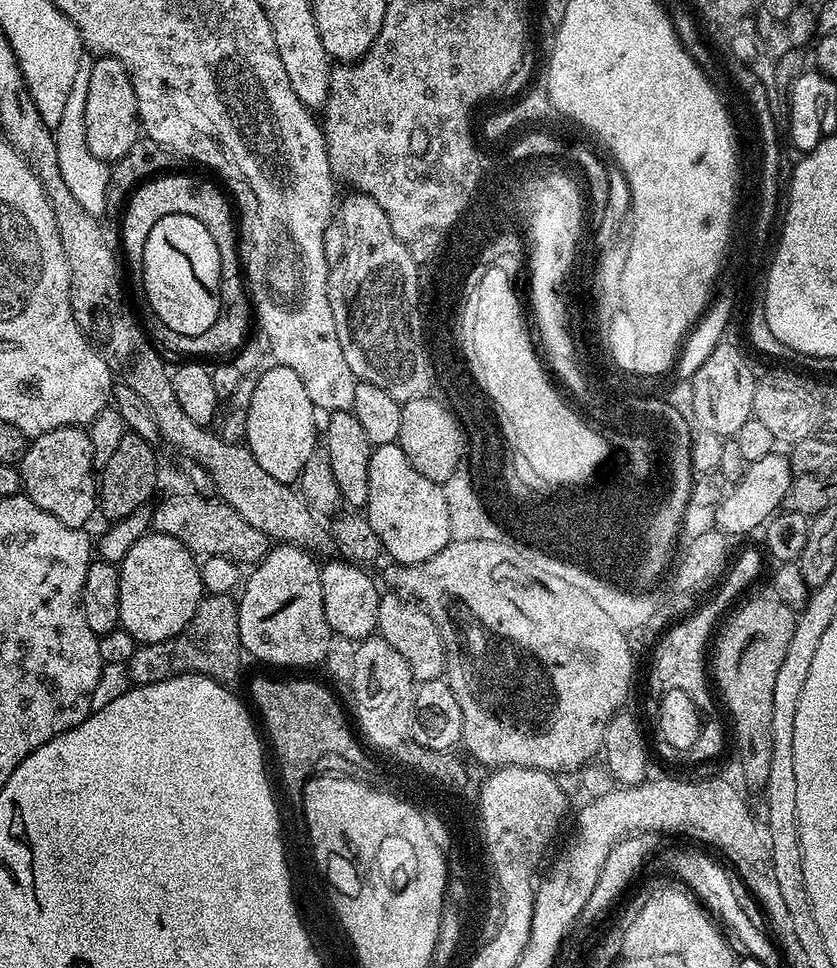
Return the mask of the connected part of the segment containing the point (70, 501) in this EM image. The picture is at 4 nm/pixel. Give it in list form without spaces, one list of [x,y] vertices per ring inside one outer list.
[[[71,424],[55,428],[35,437],[28,445],[26,458],[18,465],[24,483],[23,495],[29,496],[46,514],[54,514],[58,522],[66,522],[71,528],[84,528],[87,520],[98,512],[98,476],[92,466],[92,443],[83,427]]]

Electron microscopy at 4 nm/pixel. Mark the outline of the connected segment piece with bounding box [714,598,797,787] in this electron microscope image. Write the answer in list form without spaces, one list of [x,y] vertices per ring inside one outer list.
[[[775,598],[748,600],[728,621],[723,621],[724,629],[722,624],[720,637],[718,632],[714,640],[714,684],[732,719],[732,736],[736,739],[736,752],[740,755],[738,772],[745,775],[753,787],[759,787],[770,778],[770,714],[774,706],[774,678],[778,678],[790,638],[794,638],[796,618],[797,613],[793,609]]]

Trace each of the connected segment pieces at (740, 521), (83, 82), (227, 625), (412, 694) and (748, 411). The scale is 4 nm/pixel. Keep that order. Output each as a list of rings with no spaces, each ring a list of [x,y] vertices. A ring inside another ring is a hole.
[[[779,451],[766,454],[766,458],[758,458],[758,462],[748,464],[743,476],[731,485],[730,491],[714,508],[715,527],[729,537],[735,538],[735,536],[742,535],[743,532],[752,532],[756,527],[759,529],[761,526],[767,525],[783,505],[793,479],[794,473],[787,455],[781,454]]]
[[[87,50],[81,52],[78,58],[77,73],[70,88],[70,95],[66,98],[62,118],[54,126],[56,149],[58,150],[59,169],[62,178],[70,189],[70,194],[77,199],[86,212],[94,217],[101,217],[107,213],[106,190],[108,189],[109,165],[90,152],[86,142],[86,101],[90,88],[91,73],[95,55]]]
[[[205,595],[194,618],[183,632],[162,642],[137,643],[127,664],[133,685],[162,682],[175,676],[185,676],[187,672],[197,672],[199,676],[209,676],[211,680],[218,680],[225,686],[231,685],[231,680],[240,672],[240,656],[242,657],[237,607],[237,601],[231,595]]]
[[[373,634],[367,640],[357,643],[354,654],[354,678],[350,685],[352,691],[352,708],[356,711],[355,723],[360,723],[359,731],[364,731],[363,739],[373,744],[376,748],[389,750],[397,742],[405,742],[409,739],[414,728],[414,717],[416,714],[416,689],[417,681],[412,678],[412,671],[390,646],[378,634]]]
[[[727,342],[716,344],[706,362],[698,366],[691,378],[693,406],[690,416],[695,427],[705,428],[725,438],[735,437],[742,422],[753,419],[754,386],[757,379],[757,373],[752,373],[752,368],[748,365],[747,354],[738,345]]]

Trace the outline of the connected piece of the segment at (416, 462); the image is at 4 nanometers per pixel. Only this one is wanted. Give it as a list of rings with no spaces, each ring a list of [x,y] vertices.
[[[429,394],[401,403],[402,430],[398,443],[418,474],[443,486],[452,474],[461,471],[465,463],[466,435],[452,408],[443,399],[435,400],[434,397],[435,395]]]

